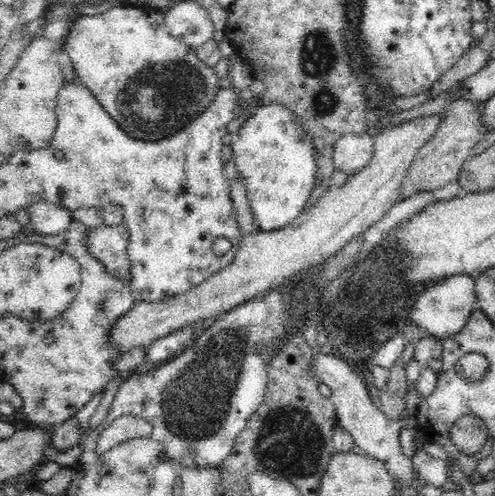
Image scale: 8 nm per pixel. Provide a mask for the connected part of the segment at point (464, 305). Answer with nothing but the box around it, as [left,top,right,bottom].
[410,274,477,340]

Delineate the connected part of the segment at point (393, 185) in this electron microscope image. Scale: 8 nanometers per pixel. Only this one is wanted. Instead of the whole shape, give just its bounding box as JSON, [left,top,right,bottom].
[110,114,442,352]

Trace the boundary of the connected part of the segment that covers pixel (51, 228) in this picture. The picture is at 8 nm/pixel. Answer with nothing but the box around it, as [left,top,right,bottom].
[26,201,73,236]

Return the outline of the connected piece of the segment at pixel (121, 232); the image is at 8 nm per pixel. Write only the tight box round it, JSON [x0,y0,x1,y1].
[86,222,130,283]

